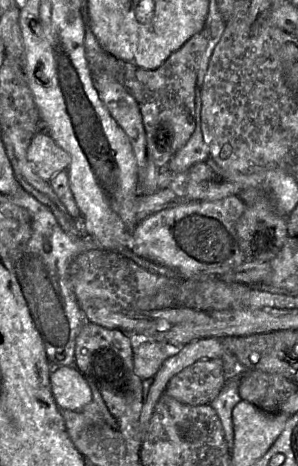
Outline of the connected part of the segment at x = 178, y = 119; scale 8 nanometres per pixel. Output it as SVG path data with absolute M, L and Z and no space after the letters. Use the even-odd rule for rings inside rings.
M202 31L192 36L180 49L157 69L146 70L138 68L126 61L107 54L106 70L121 83L138 103L147 143L147 165L140 171L138 194L148 195L169 187L175 173L169 168L169 162L177 150L186 144L195 130L195 90L199 61L207 45Z

